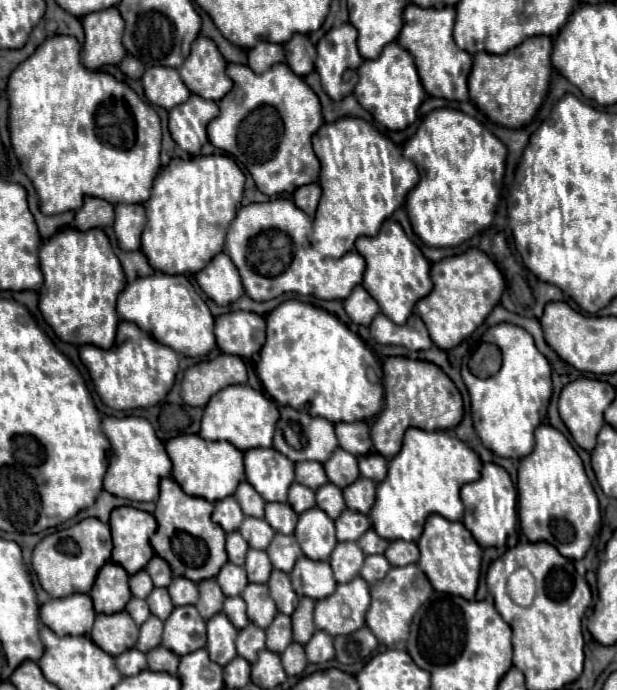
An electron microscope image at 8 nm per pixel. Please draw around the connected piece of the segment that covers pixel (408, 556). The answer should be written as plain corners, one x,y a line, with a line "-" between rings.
392,541
390,547
386,549
384,557
390,561
392,567
404,567
404,565
416,563
420,555
418,555
416,543
410,543
410,541

